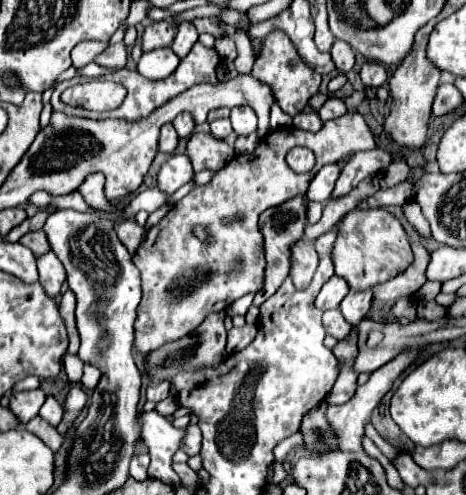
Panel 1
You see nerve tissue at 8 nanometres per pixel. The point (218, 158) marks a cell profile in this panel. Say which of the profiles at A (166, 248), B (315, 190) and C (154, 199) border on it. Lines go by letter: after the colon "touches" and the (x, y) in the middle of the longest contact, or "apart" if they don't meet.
A: touches (226, 164)
B: apart
C: apart

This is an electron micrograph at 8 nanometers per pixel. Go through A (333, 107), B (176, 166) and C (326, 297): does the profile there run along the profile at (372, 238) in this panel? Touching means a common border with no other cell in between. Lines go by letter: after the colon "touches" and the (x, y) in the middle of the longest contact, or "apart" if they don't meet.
A: apart
B: apart
C: touches (344, 279)

